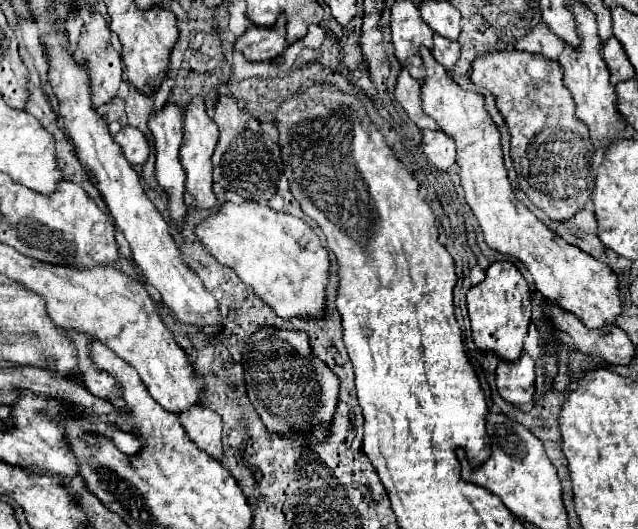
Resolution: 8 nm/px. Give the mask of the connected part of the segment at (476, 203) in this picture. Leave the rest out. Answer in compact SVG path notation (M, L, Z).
M421 48L421 58L427 70L427 76L421 82L423 110L435 118L441 130L455 138L459 178L465 190L465 200L479 220L489 248L519 258L531 272L537 290L545 294L551 304L573 312L587 328L601 328L605 322L615 322L615 316L621 310L617 274L591 254L567 244L515 198L503 162L501 134L485 108L485 96L463 90L433 58L429 48Z

